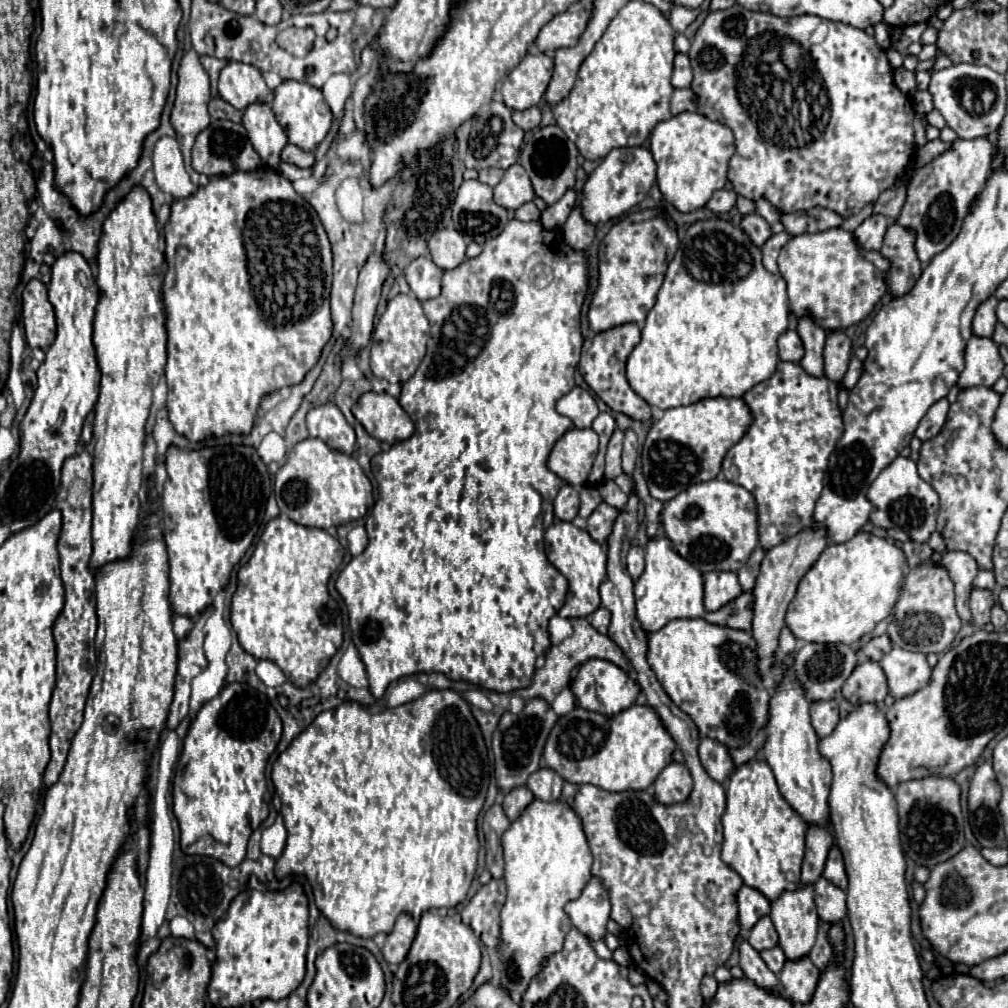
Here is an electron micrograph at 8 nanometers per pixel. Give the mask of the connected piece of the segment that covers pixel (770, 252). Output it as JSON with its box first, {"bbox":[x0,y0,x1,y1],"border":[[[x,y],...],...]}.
{"bbox":[763,232,791,274],"border":[[[781,232],[781,234],[775,234],[771,236],[765,244],[763,244],[763,264],[769,272],[777,274],[777,256],[779,256],[779,250],[783,248],[783,244],[789,240],[791,236],[787,232]]]}

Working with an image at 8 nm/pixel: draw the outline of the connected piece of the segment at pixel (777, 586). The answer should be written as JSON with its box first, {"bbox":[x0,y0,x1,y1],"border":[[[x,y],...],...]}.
{"bbox":[751,528,827,678],"border":[[[805,528],[797,536],[793,536],[793,540],[785,540],[785,544],[779,544],[777,548],[767,550],[767,556],[761,564],[761,572],[759,572],[755,588],[753,588],[755,606],[753,606],[753,628],[751,628],[751,634],[757,642],[757,646],[755,646],[757,674],[761,678],[771,670],[771,666],[777,658],[779,632],[785,626],[785,612],[787,612],[789,602],[795,596],[797,584],[805,576],[805,572],[815,564],[815,560],[819,558],[819,554],[823,552],[825,546],[827,546],[825,532]]]}

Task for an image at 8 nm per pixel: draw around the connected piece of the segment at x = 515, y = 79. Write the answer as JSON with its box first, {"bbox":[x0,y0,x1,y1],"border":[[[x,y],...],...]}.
{"bbox":[501,54,553,110],"border":[[[527,54],[517,68],[503,80],[501,92],[511,110],[537,106],[549,86],[553,58],[547,54]]]}

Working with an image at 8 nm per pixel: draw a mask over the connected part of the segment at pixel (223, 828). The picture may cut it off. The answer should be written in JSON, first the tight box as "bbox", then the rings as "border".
{"bbox":[173,682,281,866],"border":[[[231,682],[201,706],[183,742],[181,760],[173,778],[173,812],[181,828],[181,848],[189,854],[215,856],[229,866],[241,864],[251,832],[261,824],[261,804],[267,790],[265,766],[281,738],[281,720],[265,694],[247,682]]]}

